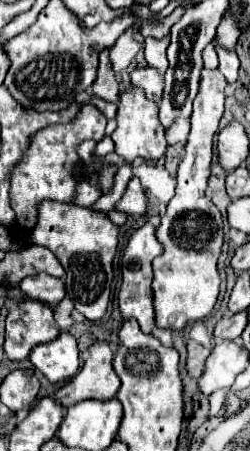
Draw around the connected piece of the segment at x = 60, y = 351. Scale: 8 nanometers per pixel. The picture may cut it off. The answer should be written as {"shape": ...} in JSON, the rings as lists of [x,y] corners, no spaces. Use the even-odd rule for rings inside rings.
{"shape":[[[65,331],[49,343],[35,345],[29,359],[33,367],[41,371],[51,383],[67,381],[79,371],[77,341]]]}

